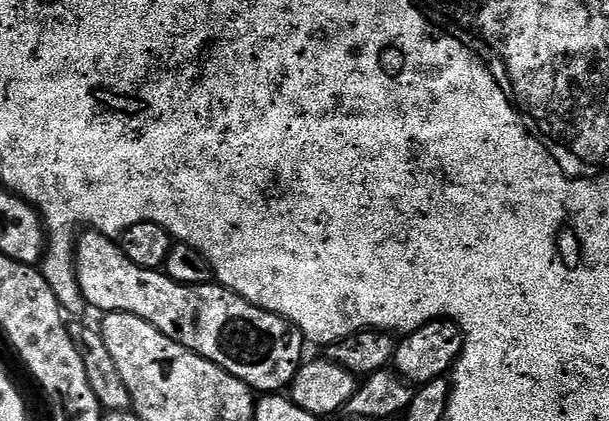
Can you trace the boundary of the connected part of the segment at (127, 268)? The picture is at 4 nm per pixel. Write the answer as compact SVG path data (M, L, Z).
M87 230L76 243L76 270L79 287L91 308L99 307L99 312L132 313L160 329L172 341L184 345L189 351L223 367L240 381L244 381L255 392L282 393L289 388L292 380L302 368L302 330L293 327L287 319L273 315L270 311L252 305L247 299L239 297L235 291L217 282L189 287L172 281L161 270L149 271L135 263L122 251L121 246L111 236L101 235L99 231Z

